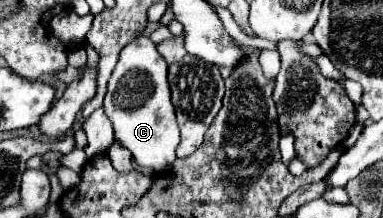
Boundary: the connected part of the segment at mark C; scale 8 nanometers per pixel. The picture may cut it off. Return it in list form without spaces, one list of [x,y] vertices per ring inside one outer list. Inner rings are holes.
[[[139,35],[121,51],[119,63],[107,85],[103,109],[113,123],[115,139],[131,151],[139,167],[161,173],[173,165],[177,159],[175,151],[181,141],[179,127],[167,83],[167,63],[149,37]]]

